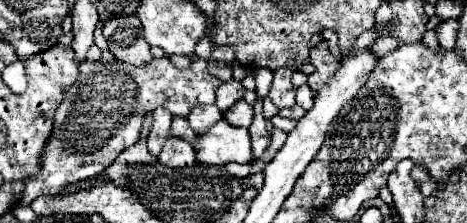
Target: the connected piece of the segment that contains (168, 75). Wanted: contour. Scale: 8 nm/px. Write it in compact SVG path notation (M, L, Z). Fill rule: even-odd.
M166 56L140 68L120 60L82 62L76 84L66 92L64 102L56 110L56 126L46 144L42 168L38 176L26 180L22 204L28 206L42 194L56 196L70 184L102 174L120 152L138 142L146 112L164 106L172 116L188 116L192 106L214 104L214 92L220 84L222 82L208 72L206 60L200 58L194 58L184 70L178 70Z

